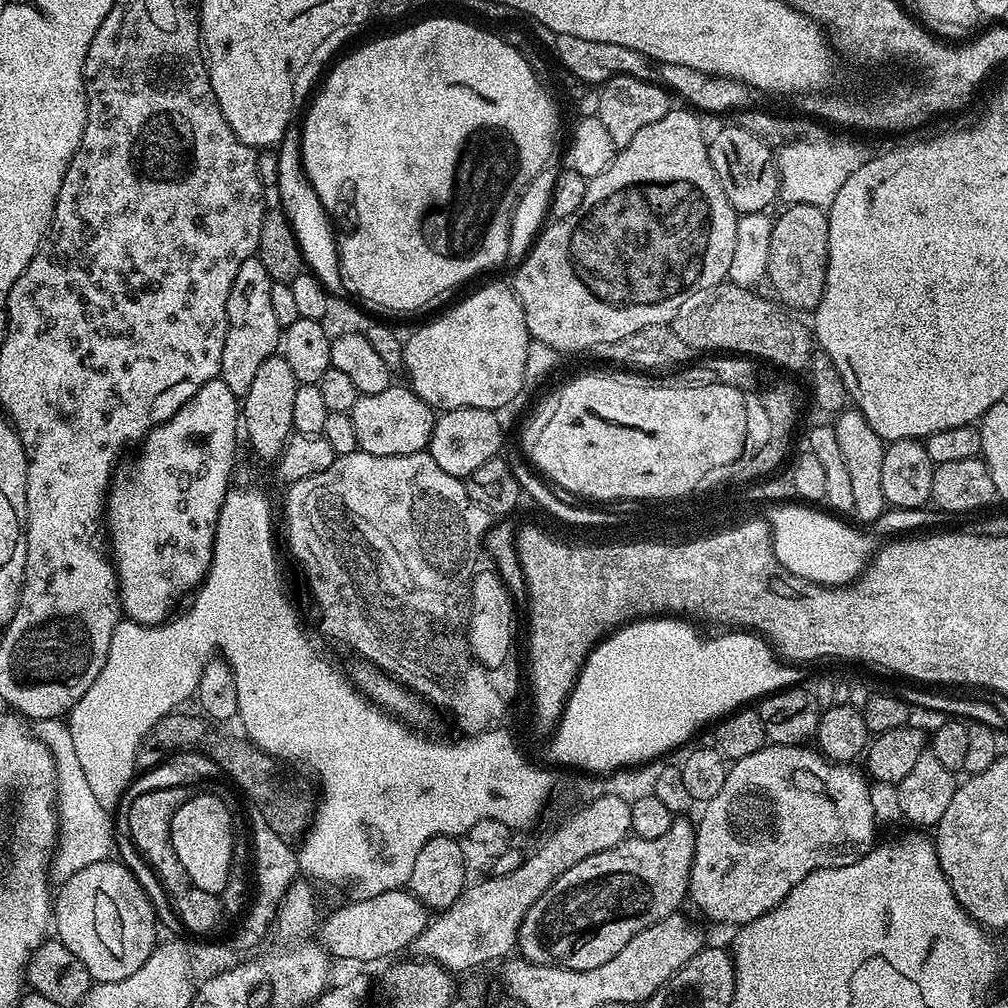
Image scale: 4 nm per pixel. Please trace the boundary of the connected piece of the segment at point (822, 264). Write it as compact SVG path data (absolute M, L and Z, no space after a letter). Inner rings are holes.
M806 202L789 204L783 210L785 212L772 221L766 280L772 283L773 290L780 295L781 305L811 313L818 306L826 286L830 250L828 213Z

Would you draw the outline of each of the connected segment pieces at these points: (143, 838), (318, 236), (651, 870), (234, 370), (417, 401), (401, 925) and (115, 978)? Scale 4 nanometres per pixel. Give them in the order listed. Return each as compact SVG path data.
M181 782L169 788L159 788L150 790L146 794L138 794L138 798L132 800L128 811L128 821L134 846L140 851L145 862L156 871L156 877L160 879L160 884L168 895L168 901L172 903L172 908L176 911L177 921L181 925L185 924L190 931L197 932L200 935L197 937L204 938L207 937L204 936L207 932L216 932L221 927L222 920L214 920L214 916L212 918L194 918L194 890L198 890L198 886L194 886L186 874L186 870L182 870L182 862L178 862L178 854L174 854L172 845L174 814L190 798L198 795L196 788L188 792L190 787L192 787L191 784Z
M299 127L287 128L284 138L278 145L280 157L278 158L278 182L275 191L280 192L279 207L286 214L294 234L298 238L300 253L304 255L305 265L312 275L328 289L329 293L340 294L345 291L340 273L340 254L338 240L334 235L334 225L328 211L322 206L314 186L304 172L304 158L302 155L302 132Z
M688 818L673 819L669 830L661 837L636 836L629 838L610 850L602 850L598 854L590 854L590 858L582 858L582 862L578 862L578 866L570 866L570 870L566 870L566 874L562 874L556 879L550 886L550 890L546 890L546 894L542 894L542 898L538 898L538 902L534 902L534 906L530 906L530 910L526 910L526 918L522 918L522 926L516 939L519 955L523 959L529 960L531 964L555 964L557 968L594 970L594 966L602 966L602 962L610 962L610 958L614 958L614 954L618 954L618 950L622 950L622 946L626 946L626 942L630 942L630 938L634 938L634 934L654 926L662 918L673 915L679 909L676 907L682 902L685 903L688 895L688 879L696 849L696 830L693 821L690 822L686 819Z
M253 258L242 262L234 278L234 286L230 286L226 346L222 350L219 379L224 380L226 386L230 386L237 398L242 398L248 393L250 382L254 382L254 374L258 374L262 362L277 355L282 344L282 329L278 318L274 318L274 310L270 303L273 283L270 274L266 274L266 266L262 266L258 258Z
M393 386L382 394L366 394L354 402L351 413L358 449L366 454L401 456L427 449L436 425L437 413L407 386Z
M395 888L377 896L364 896L353 904L344 904L336 908L328 917L323 917L318 928L318 942L326 949L329 957L340 960L384 960L395 952L411 949L414 938L428 929L430 909L414 893L404 888Z
M109 858L94 862L75 872L59 886L60 893L57 891L54 896L55 935L86 966L95 983L120 982L129 978L130 974L134 974L150 958L151 952L158 945L156 911L152 908L150 898L142 890L138 878L134 878L134 874L130 874L130 870L119 859Z

